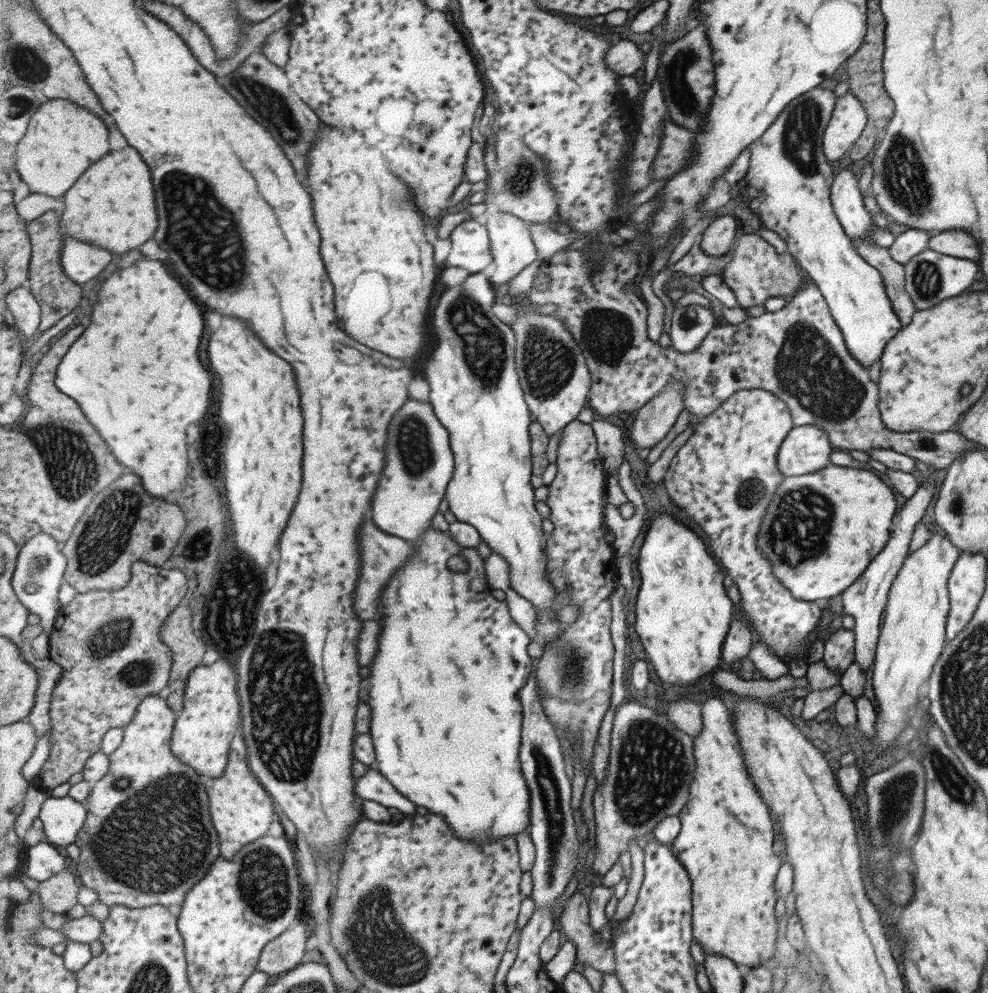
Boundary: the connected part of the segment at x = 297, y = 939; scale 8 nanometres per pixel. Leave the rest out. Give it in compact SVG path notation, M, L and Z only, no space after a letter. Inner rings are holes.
M309 924L295 925L287 934L277 937L266 946L260 959L258 970L268 976L276 976L301 966L307 952Z

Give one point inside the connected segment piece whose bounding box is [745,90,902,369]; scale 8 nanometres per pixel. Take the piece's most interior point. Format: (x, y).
(788, 181)

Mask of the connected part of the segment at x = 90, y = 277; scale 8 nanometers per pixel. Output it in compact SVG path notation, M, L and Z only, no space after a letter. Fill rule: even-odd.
M68 235L64 236L62 265L71 280L83 284L93 284L95 278L109 266L113 254L101 246L93 246Z

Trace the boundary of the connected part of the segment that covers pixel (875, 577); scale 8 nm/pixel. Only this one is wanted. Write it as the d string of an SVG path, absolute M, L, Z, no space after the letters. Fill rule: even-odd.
M929 467L929 478L922 480L913 492L911 498L907 499L903 508L899 508L897 518L893 520L889 540L886 545L867 563L861 574L840 594L841 612L854 618L852 631L854 632L854 662L865 672L871 662L874 661L874 652L879 634L879 618L886 606L888 590L896 572L900 569L903 559L908 554L909 541L911 541L914 526L925 512L927 505L933 497L937 471L935 467Z

